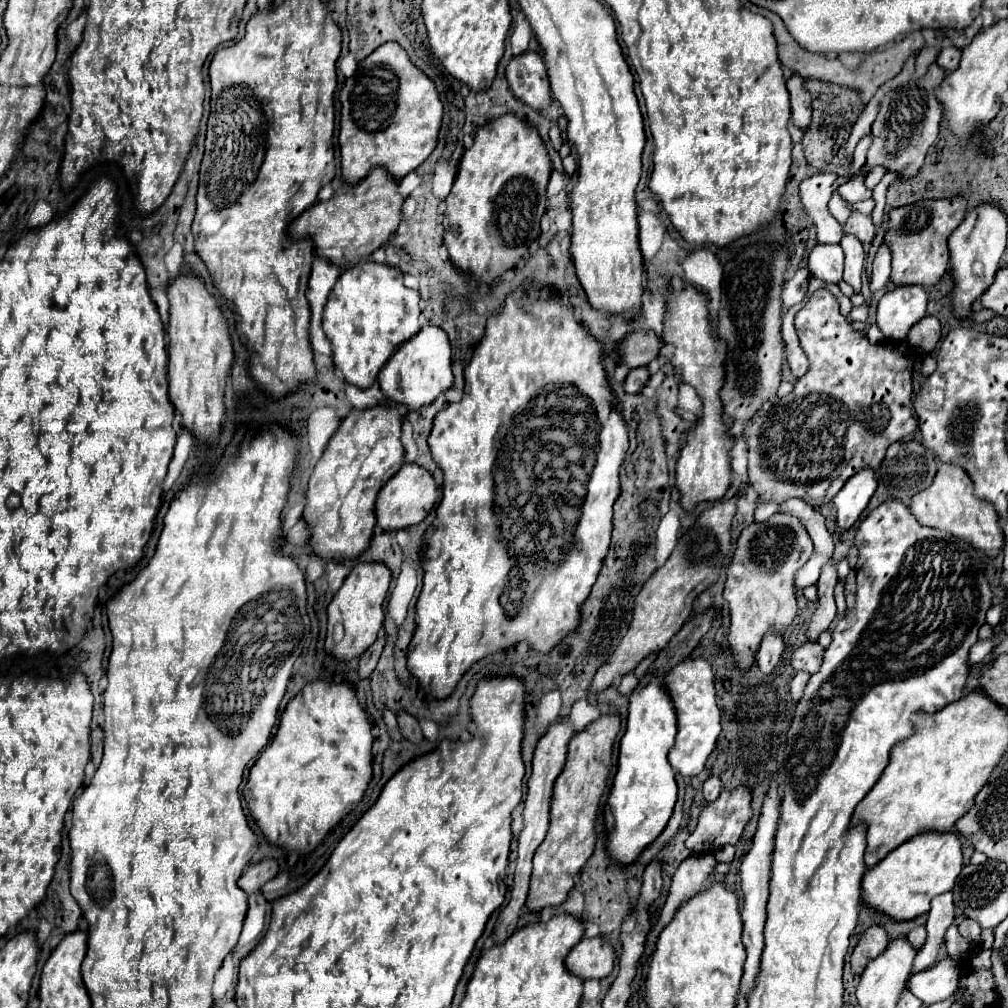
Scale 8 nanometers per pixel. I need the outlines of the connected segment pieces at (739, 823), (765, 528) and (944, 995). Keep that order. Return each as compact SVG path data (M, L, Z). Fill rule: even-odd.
M737 787L737 789L729 789L729 791L721 791L721 795L717 797L717 801L709 803L701 815L699 815L699 823L697 829L687 837L685 847L691 853L713 853L717 849L721 849L723 845L737 845L737 841L741 839L741 833L745 829L745 825L751 821L753 817L753 809L751 809L751 791L747 787Z
M775 513L767 521L751 523L749 527L745 527L741 531L735 553L727 565L727 577L725 577L725 587L723 587L723 599L727 601L729 615L731 615L729 649L735 657L737 669L751 669L751 665L755 663L759 645L769 631L775 631L781 635L793 623L793 619L797 615L793 577L795 577L795 571L809 561L811 553L813 553L813 543L809 539L807 529L801 525L799 519L791 519L785 513Z
M943 959L937 965L933 965L933 969L915 973L909 979L909 989L927 1007L937 1001L949 999L957 989L957 981L959 981L959 963L953 959Z

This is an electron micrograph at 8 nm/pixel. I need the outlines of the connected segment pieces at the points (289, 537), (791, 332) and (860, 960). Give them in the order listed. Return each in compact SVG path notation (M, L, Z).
M303 519L297 521L295 527L291 527L285 535L285 543L291 543L291 545L307 545L307 539L309 539L309 529Z
M811 277L809 289L807 289L803 301L790 307L782 318L781 335L783 335L783 343L785 343L785 357L787 357L787 363L789 363L789 367L791 367L795 377L801 377L809 369L809 363L807 363L807 357L805 357L803 349L799 347L795 325L793 325L793 317L807 303L809 295L813 291L815 291L815 277Z
M877 925L869 927L861 935L861 939L859 939L859 943L857 943L857 947L855 947L853 955L851 955L851 969L853 969L853 973L861 975L861 971L867 965L867 961L879 957L879 953L883 953L883 949L887 945L889 945L889 937L887 937L885 929L877 927Z

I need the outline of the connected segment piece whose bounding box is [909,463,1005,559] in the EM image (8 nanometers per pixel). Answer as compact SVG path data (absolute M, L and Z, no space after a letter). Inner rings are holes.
M943 463L937 471L937 477L933 479L933 485L927 487L925 491L917 493L911 499L909 509L921 525L947 531L949 535L973 545L975 549L983 551L987 557L995 559L1005 545L1005 533L999 525L999 517L997 517L993 505L973 497L973 485L971 483L973 481L969 481L969 475L961 467Z

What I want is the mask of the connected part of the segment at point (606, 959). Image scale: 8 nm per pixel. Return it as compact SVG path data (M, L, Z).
M601 937L581 939L565 957L565 967L581 979L603 979L613 971L615 953Z

